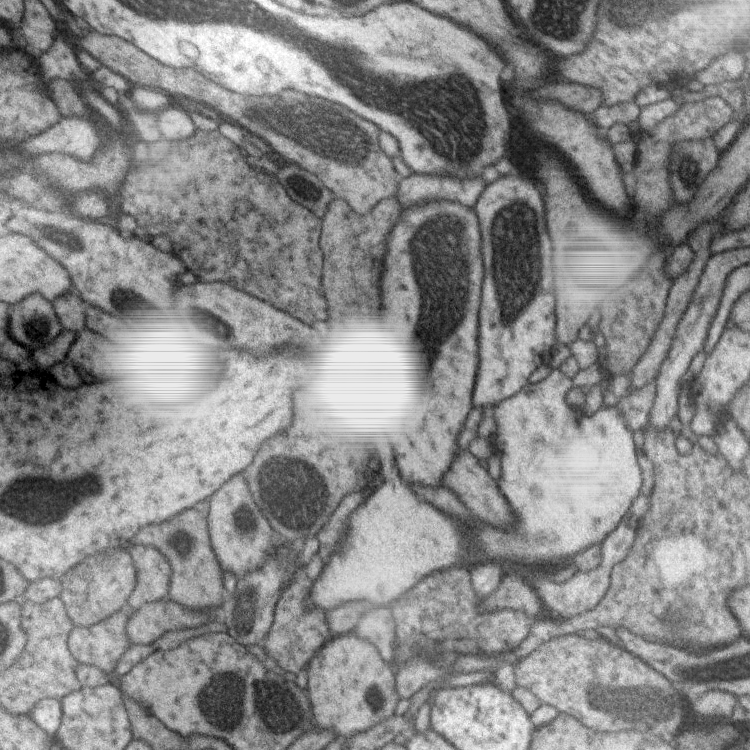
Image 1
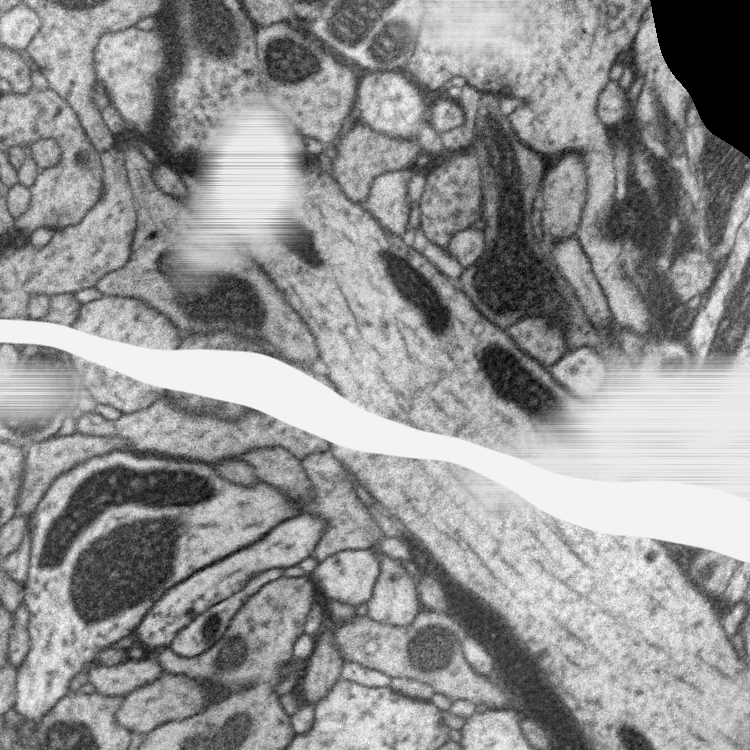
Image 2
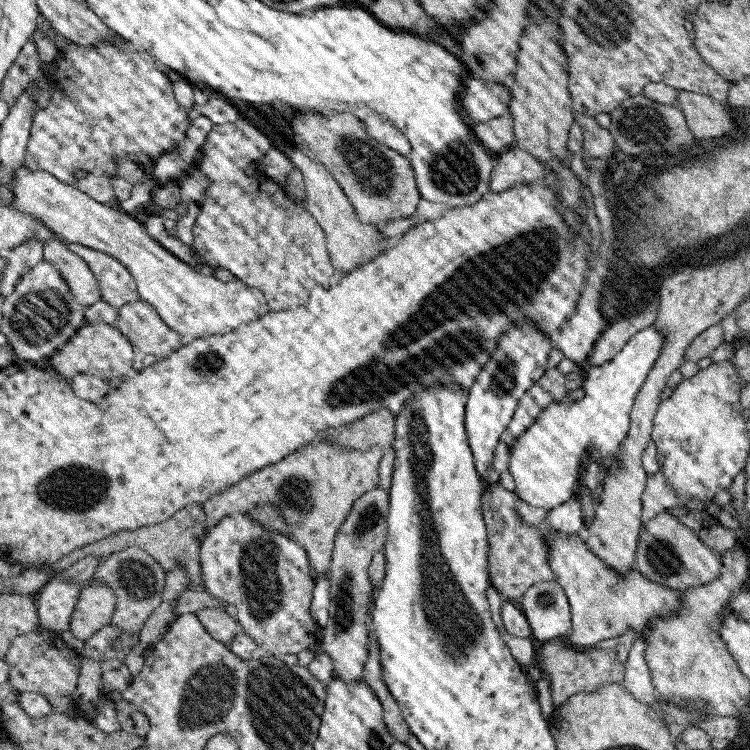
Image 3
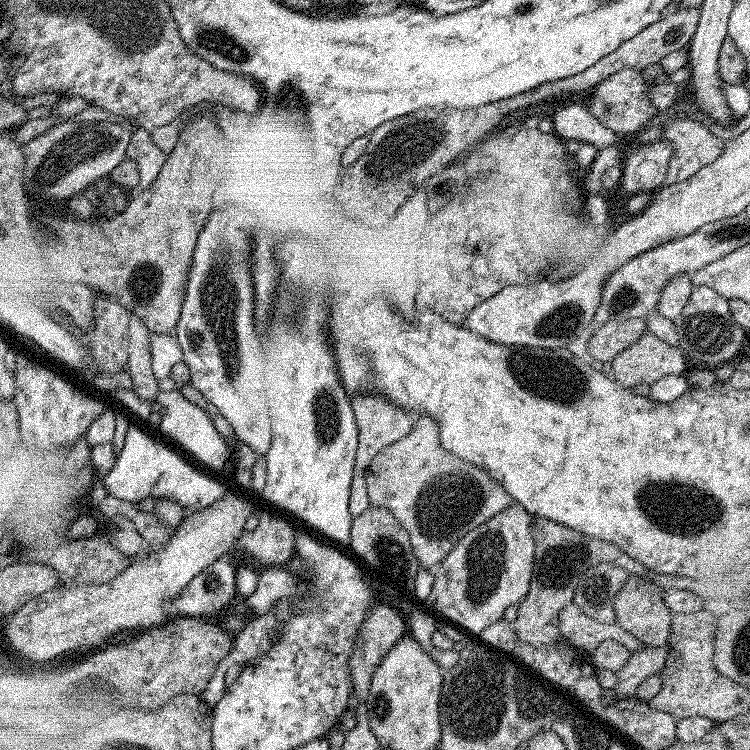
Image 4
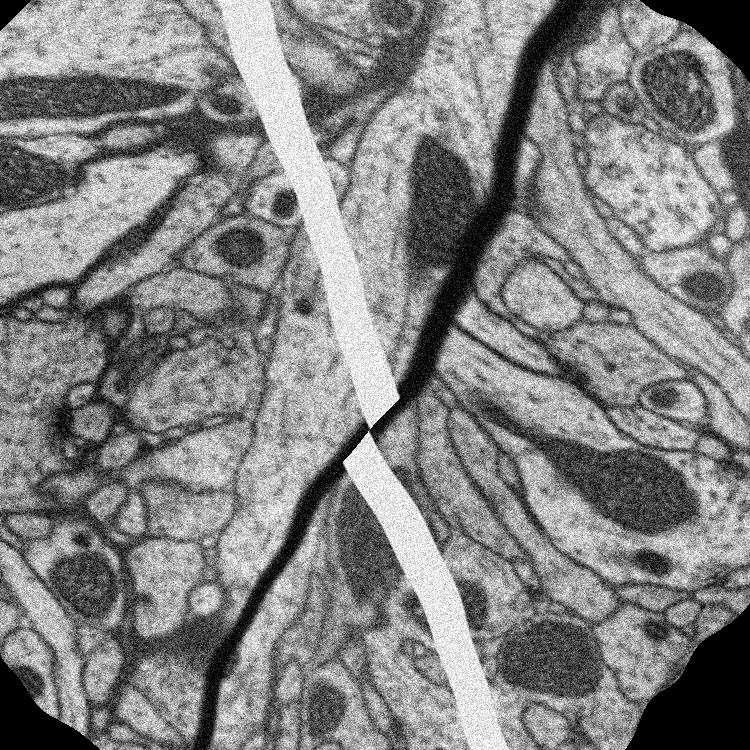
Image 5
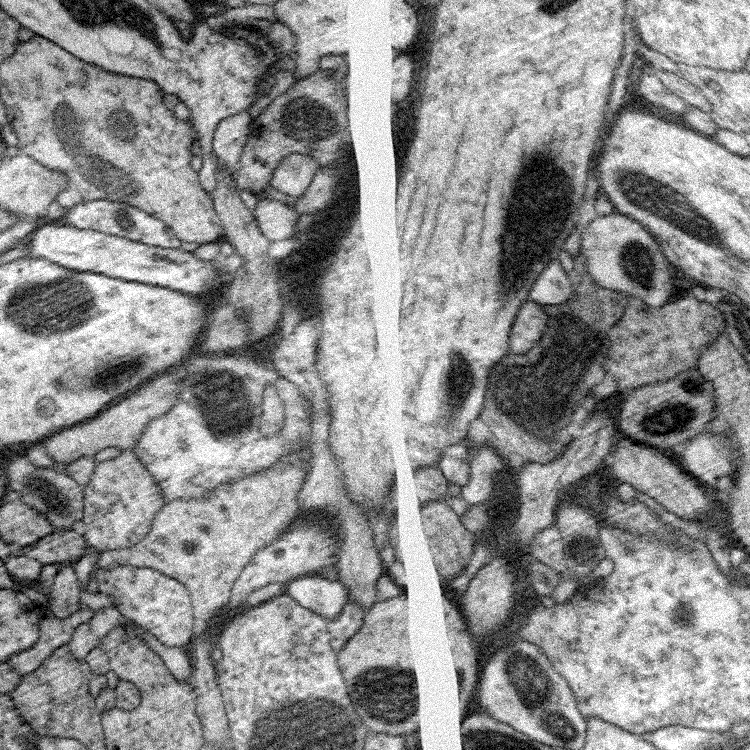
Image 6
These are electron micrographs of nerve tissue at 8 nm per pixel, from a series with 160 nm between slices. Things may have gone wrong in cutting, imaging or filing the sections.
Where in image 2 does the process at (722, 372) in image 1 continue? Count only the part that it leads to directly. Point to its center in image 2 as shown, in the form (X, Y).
(360, 733)

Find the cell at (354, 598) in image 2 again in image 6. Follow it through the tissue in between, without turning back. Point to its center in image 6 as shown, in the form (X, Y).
(276, 220)

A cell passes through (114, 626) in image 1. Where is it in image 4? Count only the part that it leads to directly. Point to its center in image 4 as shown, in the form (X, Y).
(651, 661)

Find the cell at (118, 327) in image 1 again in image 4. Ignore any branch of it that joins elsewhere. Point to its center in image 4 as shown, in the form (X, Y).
(614, 337)

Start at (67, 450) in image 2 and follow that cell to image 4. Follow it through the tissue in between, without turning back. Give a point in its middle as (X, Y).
(383, 559)

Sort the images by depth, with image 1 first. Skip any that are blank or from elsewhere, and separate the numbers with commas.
1, 4, 3, 5, 2, 6

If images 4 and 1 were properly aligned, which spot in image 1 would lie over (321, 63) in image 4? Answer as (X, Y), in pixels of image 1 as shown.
(424, 57)

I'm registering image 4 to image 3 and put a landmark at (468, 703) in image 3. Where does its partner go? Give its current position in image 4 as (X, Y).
(290, 690)

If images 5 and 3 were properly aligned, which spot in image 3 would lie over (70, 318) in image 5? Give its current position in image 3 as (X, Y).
(215, 114)

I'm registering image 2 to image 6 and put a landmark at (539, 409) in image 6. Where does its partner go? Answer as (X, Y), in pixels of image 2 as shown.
(505, 271)

